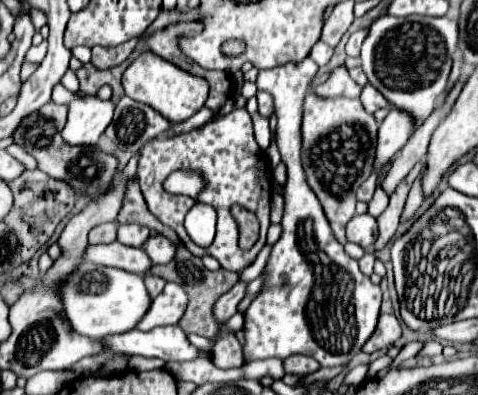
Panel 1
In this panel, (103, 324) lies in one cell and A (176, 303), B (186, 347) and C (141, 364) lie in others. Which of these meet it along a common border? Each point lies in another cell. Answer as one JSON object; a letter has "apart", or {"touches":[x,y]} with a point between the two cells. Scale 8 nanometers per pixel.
{"A":{"touches":[145,313]},"B":{"touches":[118,333]},"C":"apart"}

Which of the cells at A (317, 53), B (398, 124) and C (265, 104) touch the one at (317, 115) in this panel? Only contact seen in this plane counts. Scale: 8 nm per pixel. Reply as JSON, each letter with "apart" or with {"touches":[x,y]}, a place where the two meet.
{"A":"apart","B":{"touches":[375,146]},"C":"apart"}

